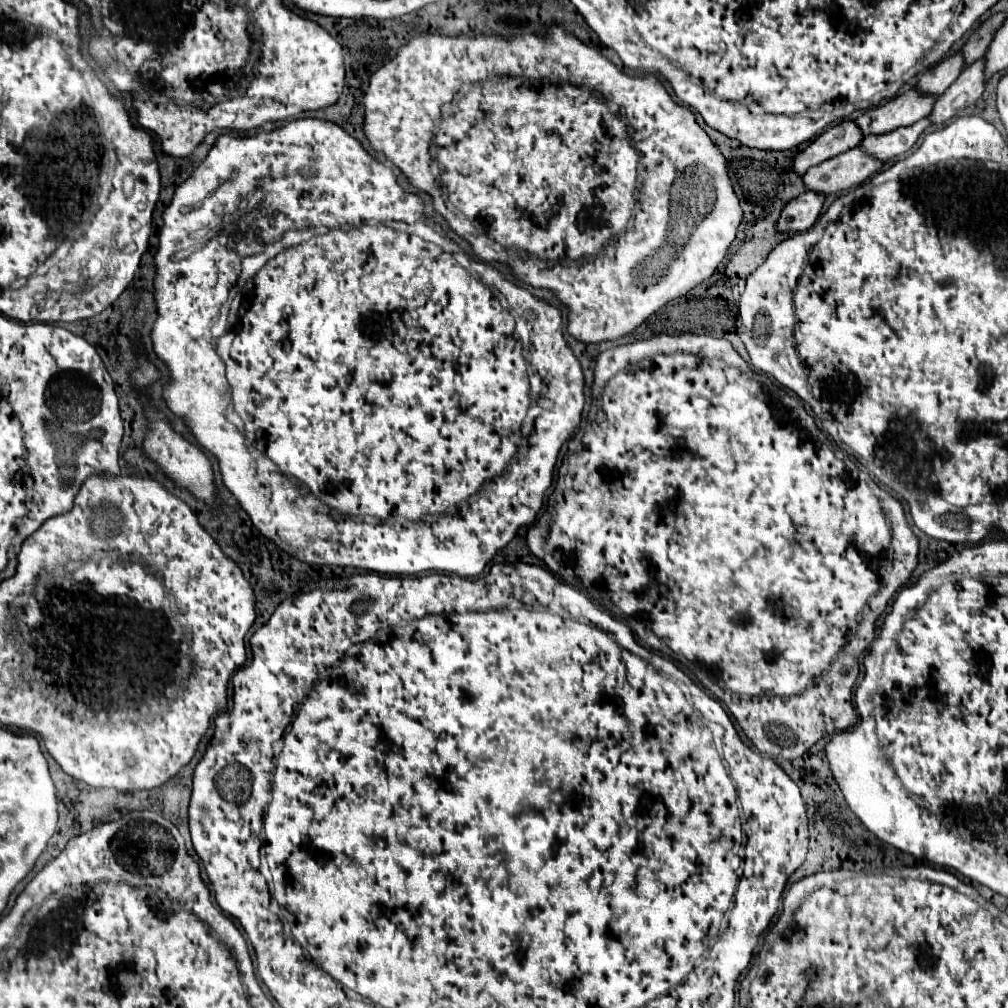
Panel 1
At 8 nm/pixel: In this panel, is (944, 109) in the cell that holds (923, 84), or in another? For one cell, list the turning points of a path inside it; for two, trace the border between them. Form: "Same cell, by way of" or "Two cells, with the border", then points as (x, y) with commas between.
Two cells, with the border (938, 97), (957, 80), (961, 72), (966, 68), (966, 65)

